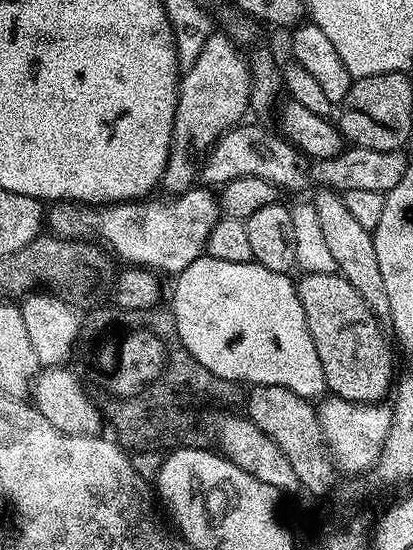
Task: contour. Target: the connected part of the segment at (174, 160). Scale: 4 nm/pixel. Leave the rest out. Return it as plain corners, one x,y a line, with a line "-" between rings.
211,33
204,48
200,48
200,56
196,56
196,64
185,67
178,83
170,155
160,183
161,189
166,189
165,193
170,196
195,189
200,167
211,146
215,146
226,131
239,125
243,121
242,113
250,110
251,63
238,51
239,43
229,33
221,33

